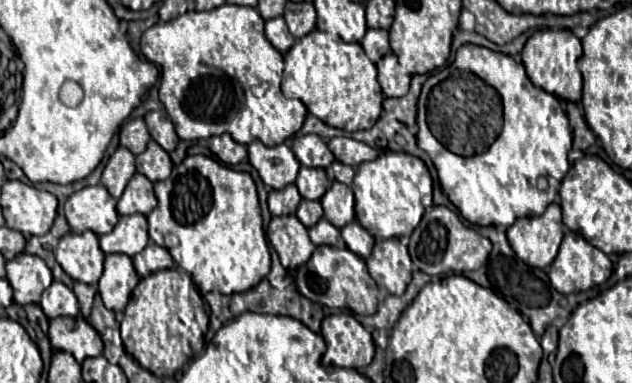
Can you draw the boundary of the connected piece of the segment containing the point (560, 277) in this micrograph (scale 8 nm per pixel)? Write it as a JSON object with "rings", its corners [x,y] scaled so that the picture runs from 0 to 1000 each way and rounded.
{"rings":[[[896,603],[886,655],[870,692],[867,723],[873,749],[886,765],[927,760],[940,744],[943,645],[937,645],[918,608]]]}

